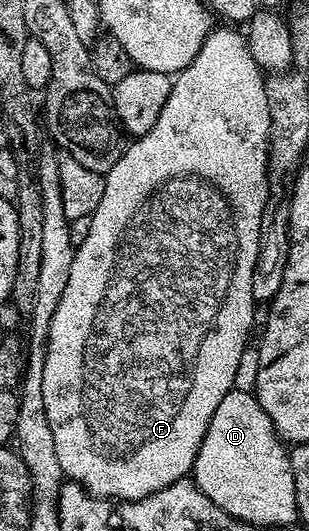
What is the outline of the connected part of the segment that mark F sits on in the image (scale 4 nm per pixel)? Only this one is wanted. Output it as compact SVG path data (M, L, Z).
M214 28L206 37L202 49L195 55L194 61L180 73L173 77L171 95L167 95L167 103L163 103L163 111L159 119L155 119L155 127L147 131L142 137L130 140L125 146L123 155L115 167L111 167L104 174L105 186L103 199L99 199L99 207L91 215L91 227L87 231L87 239L73 250L71 275L67 279L67 287L63 290L63 299L59 299L59 307L55 307L55 319L51 319L49 328L49 342L45 348L45 362L43 363L43 407L47 411L47 423L51 425L51 435L55 441L55 455L59 457L59 467L62 474L70 482L81 485L95 497L104 497L111 501L134 501L143 499L171 483L188 478L193 471L193 464L197 458L199 447L203 443L203 435L207 435L207 427L211 423L211 415L215 415L215 407L223 403L223 395L233 390L235 370L239 367L239 359L243 351L250 344L249 332L253 329L253 308L255 302L251 291L251 279L255 271L255 263L261 246L261 216L265 214L265 206L269 204L269 132L271 131L271 111L267 107L266 74L255 63L249 50L249 42L244 32L236 33L236 28Z

